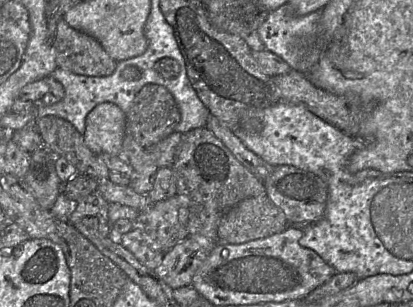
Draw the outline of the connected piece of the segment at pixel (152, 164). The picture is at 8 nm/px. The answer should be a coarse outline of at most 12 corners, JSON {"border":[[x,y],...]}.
{"border":[[147,84],[125,113],[118,157],[129,187],[147,195],[158,170],[152,146],[180,112],[163,86]]}

